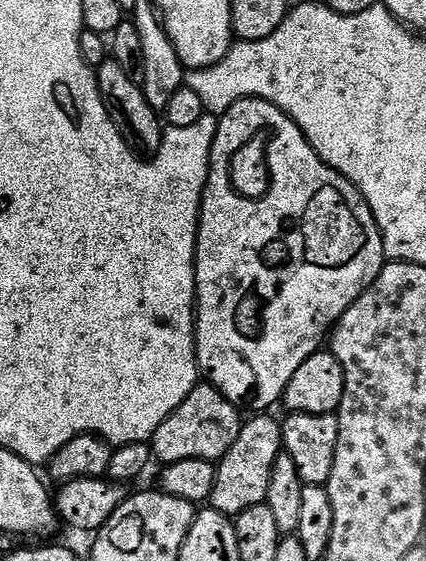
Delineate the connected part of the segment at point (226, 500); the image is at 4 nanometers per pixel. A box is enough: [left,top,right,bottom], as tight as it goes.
[208,415,283,519]

